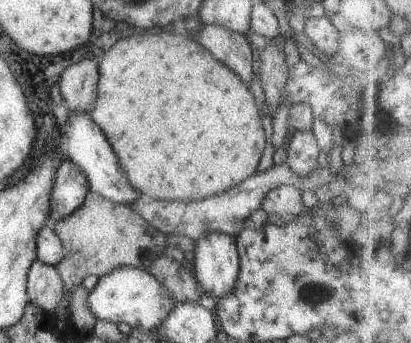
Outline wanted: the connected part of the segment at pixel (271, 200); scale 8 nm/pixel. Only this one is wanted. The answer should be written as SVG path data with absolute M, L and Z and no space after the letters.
M280 186L266 194L261 209L284 219L295 219L308 208L302 202L302 191L292 186Z

